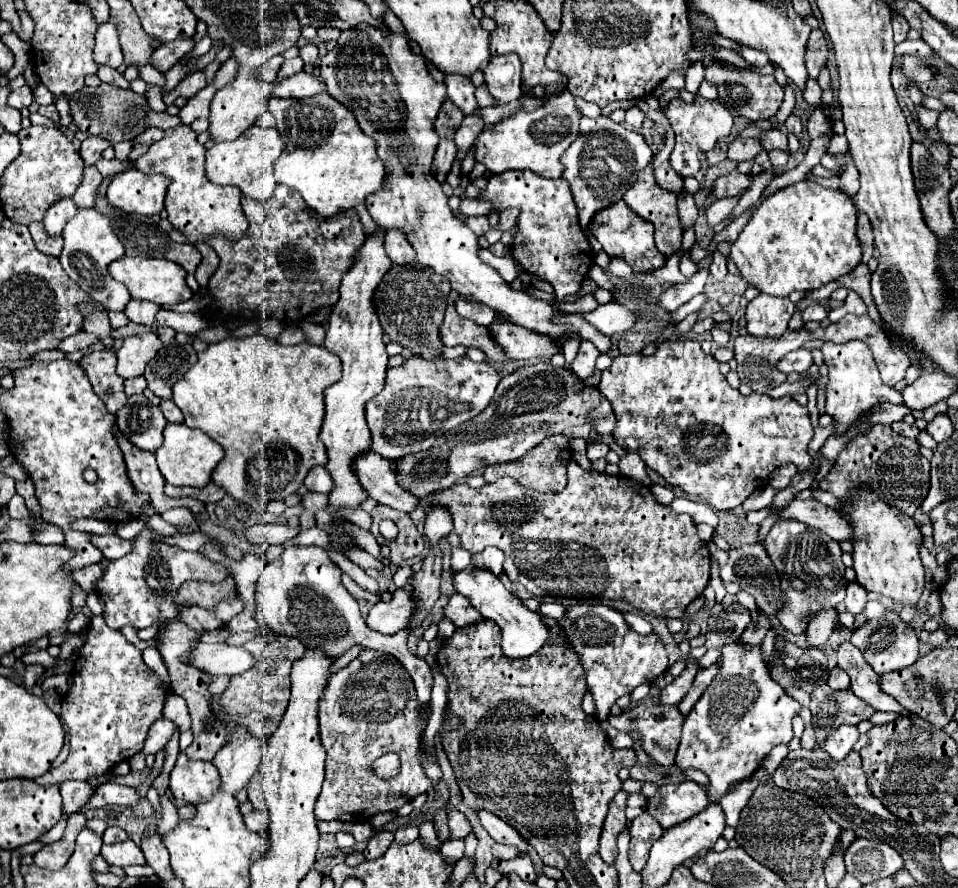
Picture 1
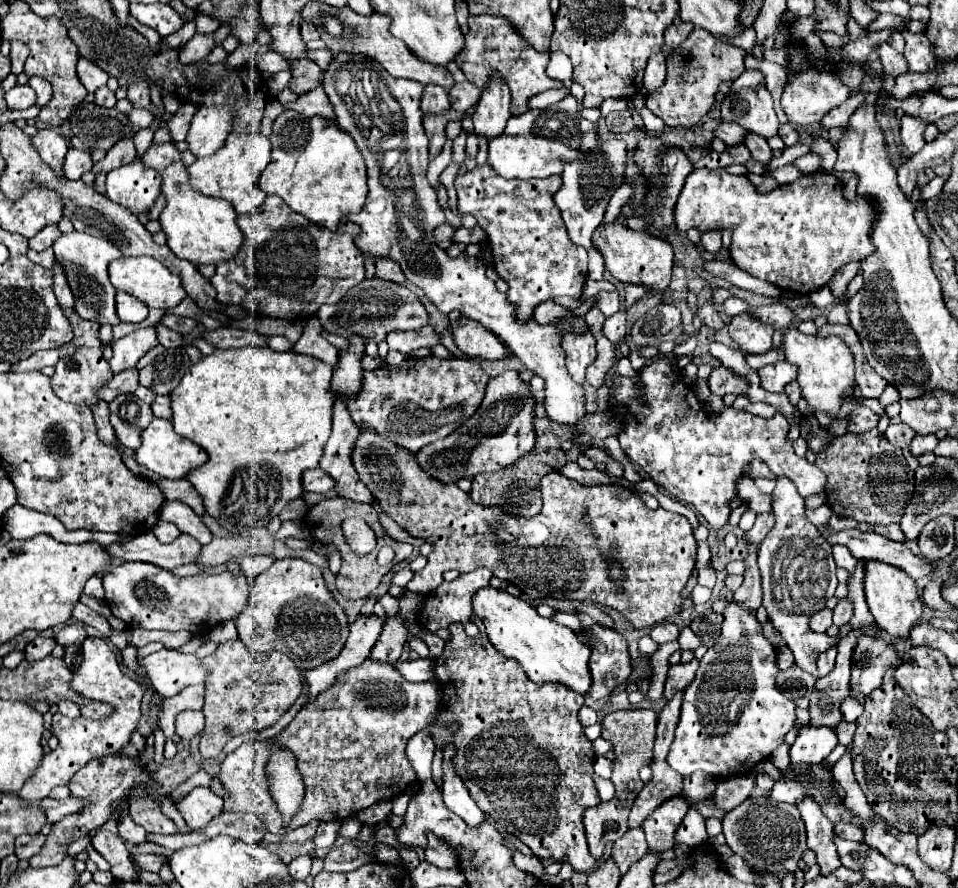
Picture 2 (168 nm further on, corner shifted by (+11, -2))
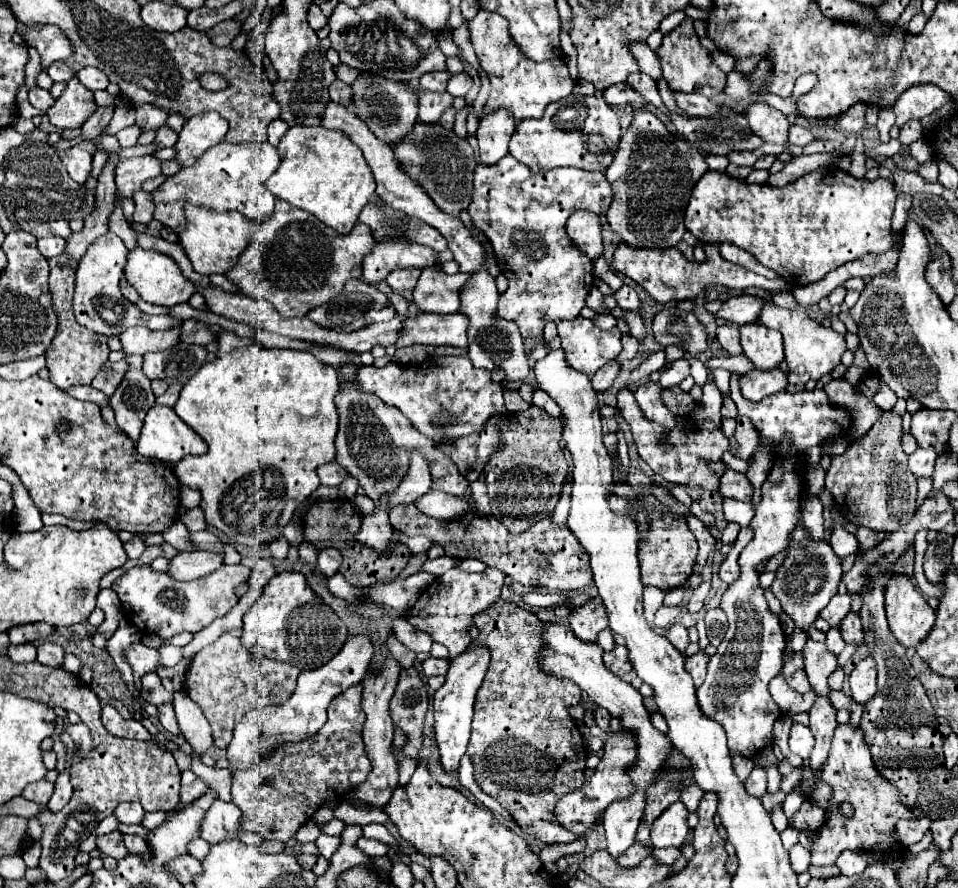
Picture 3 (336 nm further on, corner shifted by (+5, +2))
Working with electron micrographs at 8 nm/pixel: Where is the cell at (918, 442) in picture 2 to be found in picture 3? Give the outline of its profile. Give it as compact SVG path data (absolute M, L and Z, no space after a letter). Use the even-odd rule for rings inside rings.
M919 447L913 455L909 455L909 471L915 477L931 477L935 471L935 459L935 451Z

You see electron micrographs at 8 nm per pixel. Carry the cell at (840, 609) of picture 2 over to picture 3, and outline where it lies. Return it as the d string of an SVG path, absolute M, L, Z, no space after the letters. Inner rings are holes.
M849 613L843 623L841 623L841 633L845 643L855 643L859 647L859 643L863 643L863 631L861 631L861 619L857 613Z

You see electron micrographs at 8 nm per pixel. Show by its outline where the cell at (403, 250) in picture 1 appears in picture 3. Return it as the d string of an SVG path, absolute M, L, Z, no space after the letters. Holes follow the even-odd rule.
M403 269L403 271L393 271L385 281L393 291L405 291L405 289L415 289L419 275L421 269Z

